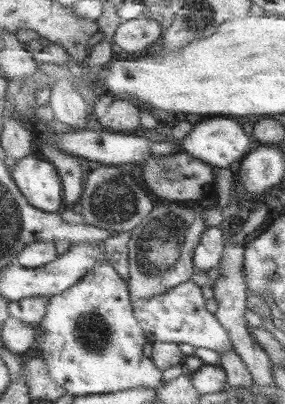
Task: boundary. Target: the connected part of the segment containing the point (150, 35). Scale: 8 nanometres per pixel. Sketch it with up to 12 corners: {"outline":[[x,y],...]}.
{"outline":[[123,21],[114,36],[126,52],[145,53],[163,39],[159,21]]}

